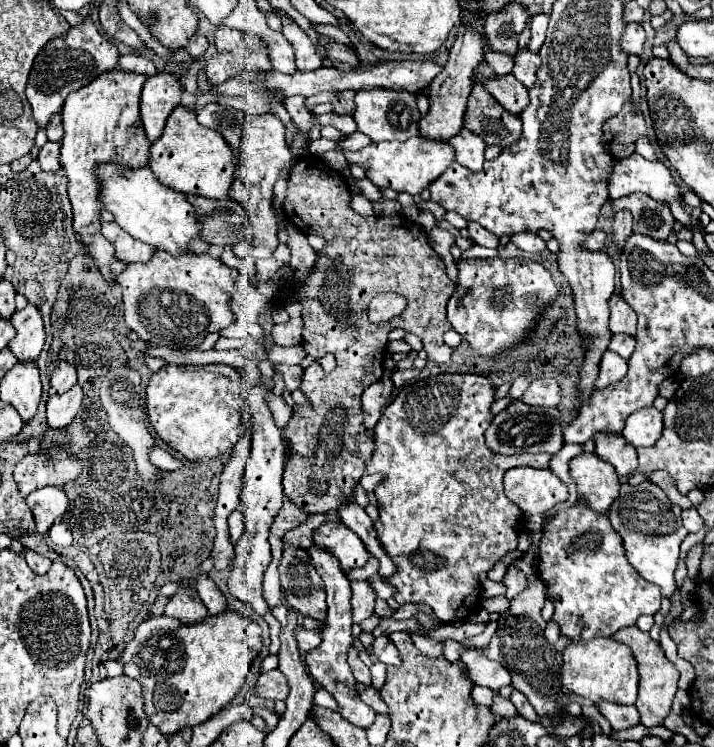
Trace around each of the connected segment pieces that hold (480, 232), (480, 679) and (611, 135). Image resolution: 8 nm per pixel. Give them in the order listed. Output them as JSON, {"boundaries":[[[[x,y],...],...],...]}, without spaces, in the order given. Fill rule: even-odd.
{"boundaries":[[[[470,223],[468,225],[468,233],[470,233],[470,239],[476,243],[476,245],[482,245],[482,247],[490,247],[490,249],[496,249],[498,247],[498,237],[494,233],[488,233],[482,225],[478,223]]],[[[468,649],[460,655],[460,661],[466,667],[466,675],[474,685],[488,687],[492,691],[498,691],[504,685],[510,685],[510,673],[498,663],[490,661],[482,649]]],[[[632,99],[622,107],[618,115],[606,121],[602,143],[614,159],[626,159],[634,153],[638,137],[648,137],[644,115],[632,111]]]]}

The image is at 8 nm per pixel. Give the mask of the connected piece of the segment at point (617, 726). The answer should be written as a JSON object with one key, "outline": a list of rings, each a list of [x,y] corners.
{"outline":[[[600,701],[598,703],[600,713],[610,721],[614,731],[622,731],[622,729],[630,729],[634,725],[640,723],[640,715],[636,711],[636,707],[626,707],[626,705],[614,705],[608,701]]]}

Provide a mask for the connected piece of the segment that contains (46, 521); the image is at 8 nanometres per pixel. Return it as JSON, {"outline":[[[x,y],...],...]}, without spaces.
{"outline":[[[42,487],[42,489],[36,489],[34,493],[30,493],[26,497],[26,503],[32,509],[32,515],[36,521],[36,531],[44,535],[52,527],[52,523],[64,515],[64,511],[68,507],[68,497],[66,497],[64,489]]]}

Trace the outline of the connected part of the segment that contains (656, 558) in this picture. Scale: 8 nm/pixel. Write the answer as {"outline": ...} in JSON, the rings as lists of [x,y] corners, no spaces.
{"outline":[[[644,481],[640,485],[624,483],[620,487],[618,499],[610,505],[606,513],[612,523],[612,529],[622,537],[628,561],[646,581],[656,583],[662,589],[662,595],[668,599],[676,591],[674,571],[678,565],[680,543],[688,535],[682,525],[680,511],[682,509],[674,505],[658,485],[654,485],[652,481]]]}

